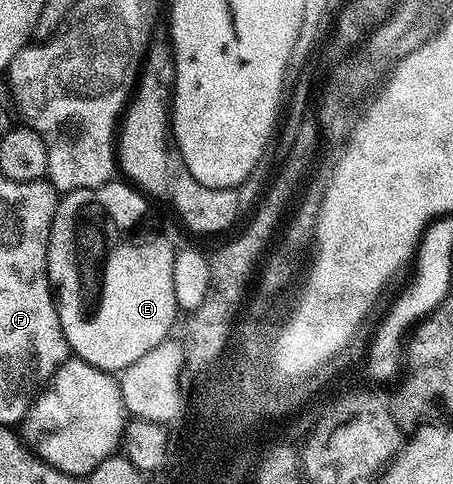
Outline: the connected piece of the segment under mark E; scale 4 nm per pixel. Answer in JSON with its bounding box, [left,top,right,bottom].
[46,179,180,371]

